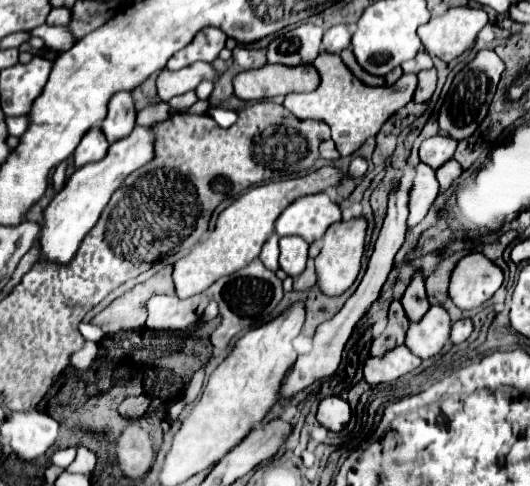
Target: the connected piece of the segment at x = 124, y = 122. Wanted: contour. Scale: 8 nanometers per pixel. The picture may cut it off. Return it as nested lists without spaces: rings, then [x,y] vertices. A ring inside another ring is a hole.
[[[130,92],[116,94],[108,104],[106,118],[100,124],[100,130],[102,134],[106,134],[108,144],[116,142],[118,138],[126,138],[136,126],[134,118],[136,118],[136,112],[132,104],[132,94]]]

